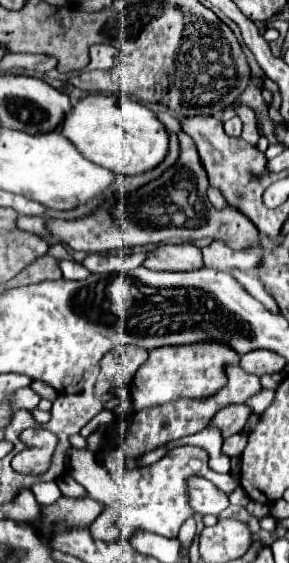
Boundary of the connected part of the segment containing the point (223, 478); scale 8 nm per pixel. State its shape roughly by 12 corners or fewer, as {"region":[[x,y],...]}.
{"region":[[176,446],[156,464],[122,474],[118,500],[96,518],[176,538],[186,518],[188,478],[224,492],[230,474],[208,468],[204,448]]}

